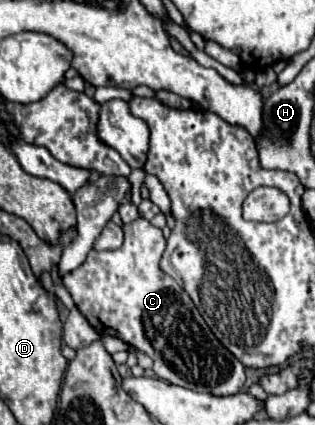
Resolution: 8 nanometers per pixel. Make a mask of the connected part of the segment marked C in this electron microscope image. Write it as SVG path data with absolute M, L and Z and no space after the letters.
M146 218L122 224L122 230L124 244L118 250L90 250L76 270L62 276L76 308L98 334L122 338L126 344L146 352L154 360L152 370L158 378L216 396L240 392L246 380L244 364L212 334L186 290L158 266L166 248L162 230L152 226Z

